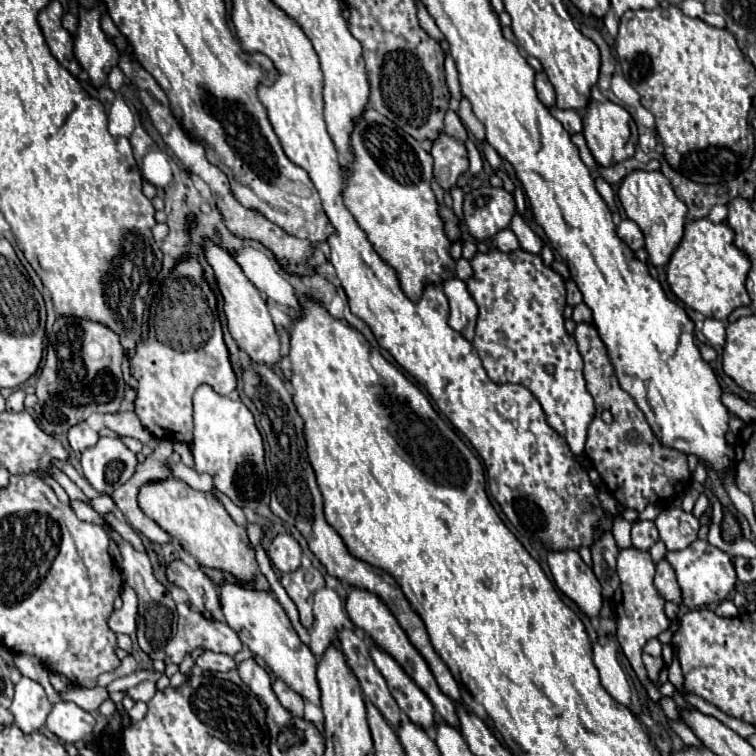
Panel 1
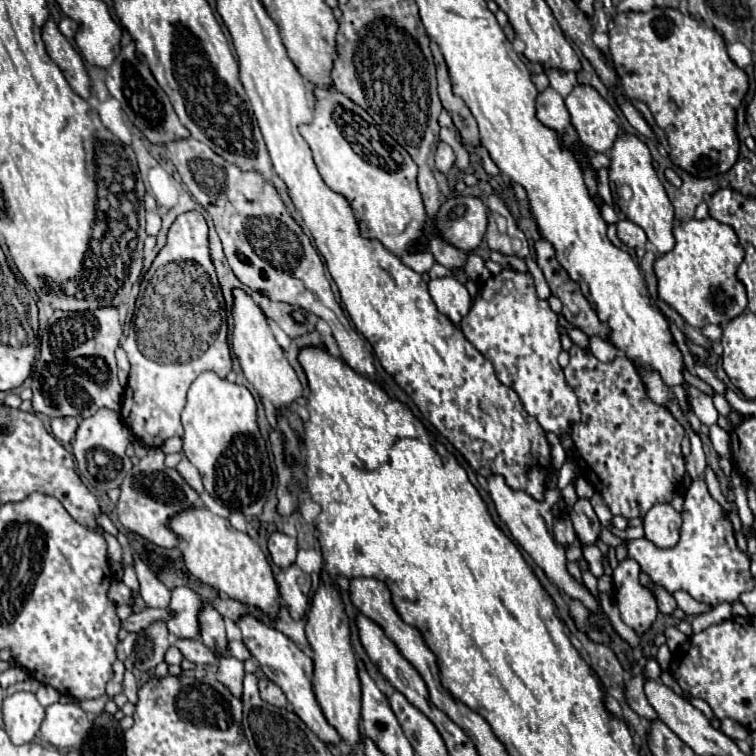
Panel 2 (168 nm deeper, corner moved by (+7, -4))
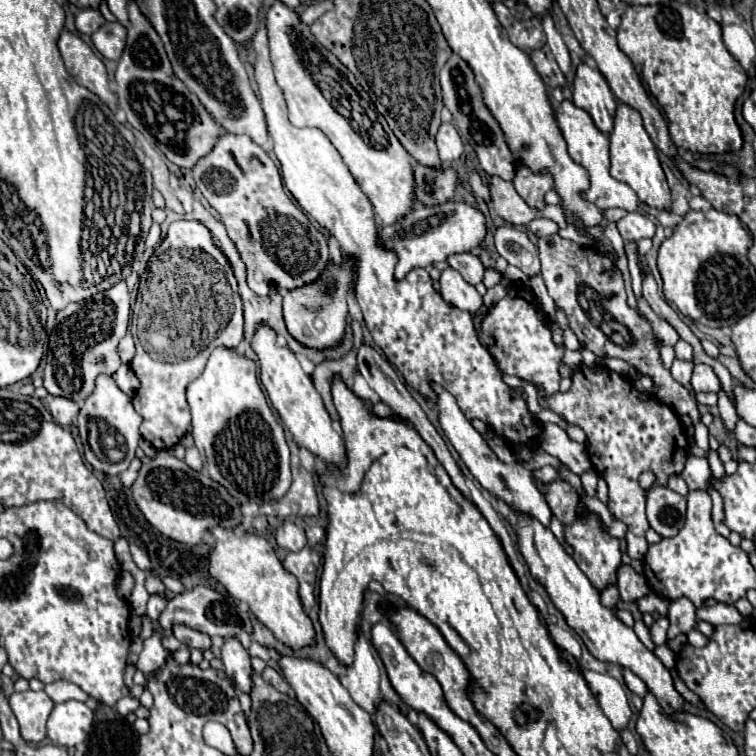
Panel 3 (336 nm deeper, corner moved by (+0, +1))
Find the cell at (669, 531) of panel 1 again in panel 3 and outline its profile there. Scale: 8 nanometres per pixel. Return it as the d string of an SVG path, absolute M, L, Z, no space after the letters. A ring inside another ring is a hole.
M650 486L646 494L646 516L660 536L672 536L684 526L686 498L666 486Z

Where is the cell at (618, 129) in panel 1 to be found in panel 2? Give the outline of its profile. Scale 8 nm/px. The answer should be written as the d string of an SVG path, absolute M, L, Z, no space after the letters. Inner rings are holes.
M577 85L565 99L565 105L579 141L595 153L607 153L619 135L615 109L587 85Z

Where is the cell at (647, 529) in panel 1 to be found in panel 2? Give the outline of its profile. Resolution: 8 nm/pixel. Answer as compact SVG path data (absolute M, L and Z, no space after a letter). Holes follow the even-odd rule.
M695 479L685 493L685 509L683 509L683 527L681 539L671 549L661 549L651 543L647 537L641 539L625 539L627 557L637 561L645 573L649 573L651 581L675 593L677 589L687 591L693 599L705 605L731 603L741 593L751 591L755 587L755 579L749 571L749 557L735 543L735 529L729 519L729 513L709 495L705 479Z

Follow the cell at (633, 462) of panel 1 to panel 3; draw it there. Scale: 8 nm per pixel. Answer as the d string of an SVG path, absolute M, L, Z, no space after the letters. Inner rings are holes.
M580 366L572 376L572 386L566 394L556 392L546 400L546 406L560 414L566 422L580 426L586 432L586 446L594 470L608 484L608 510L610 514L628 526L626 542L628 556L632 560L642 560L648 542L644 538L650 528L646 520L646 490L640 488L638 476L644 470L652 470L658 480L656 484L666 486L670 474L680 474L684 468L684 458L690 450L684 426L678 414L662 404L654 394L644 394L634 388L634 384L612 370Z

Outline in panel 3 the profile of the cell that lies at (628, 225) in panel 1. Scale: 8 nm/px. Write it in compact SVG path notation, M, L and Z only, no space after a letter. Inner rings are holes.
M628 212L622 220L616 222L620 234L624 240L640 240L640 238L652 238L654 236L654 222L640 214L640 212Z

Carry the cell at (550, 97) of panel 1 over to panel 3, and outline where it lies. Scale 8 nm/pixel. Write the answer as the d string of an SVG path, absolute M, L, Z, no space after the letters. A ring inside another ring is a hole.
M564 100L562 104L556 106L556 122L558 122L558 128L560 128L560 134L564 136L566 140L566 146L568 146L568 154L570 158L584 166L590 174L590 188L586 192L582 192L582 198L596 204L600 210L606 210L606 208L622 208L626 212L634 212L638 208L638 196L636 192L624 184L624 182L618 182L610 176L610 154L608 154L608 136L604 132L600 132L596 128L596 124L592 122L590 114L578 106L574 106L570 100Z

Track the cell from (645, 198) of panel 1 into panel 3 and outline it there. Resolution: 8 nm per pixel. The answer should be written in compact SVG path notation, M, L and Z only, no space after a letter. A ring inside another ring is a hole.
M618 104L616 106L616 116L614 116L614 130L610 132L610 174L628 184L640 198L640 202L654 206L654 208L668 208L668 184L664 170L658 160L658 152L644 130L640 114L630 108L628 104Z

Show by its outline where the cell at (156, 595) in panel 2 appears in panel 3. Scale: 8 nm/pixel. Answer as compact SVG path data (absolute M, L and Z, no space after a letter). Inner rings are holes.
M150 596L146 616L152 620L154 628L158 628L158 616L162 614L162 610L164 610L164 608L166 608L166 600L164 600L164 598L160 598L160 596Z

